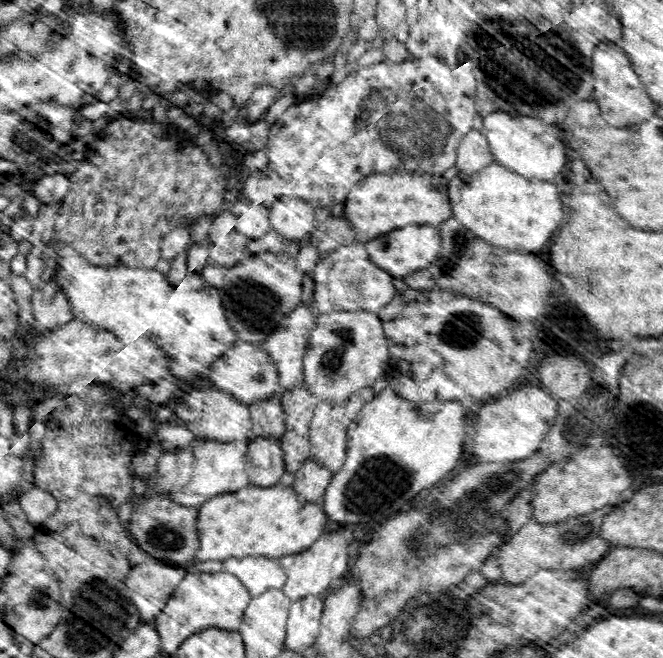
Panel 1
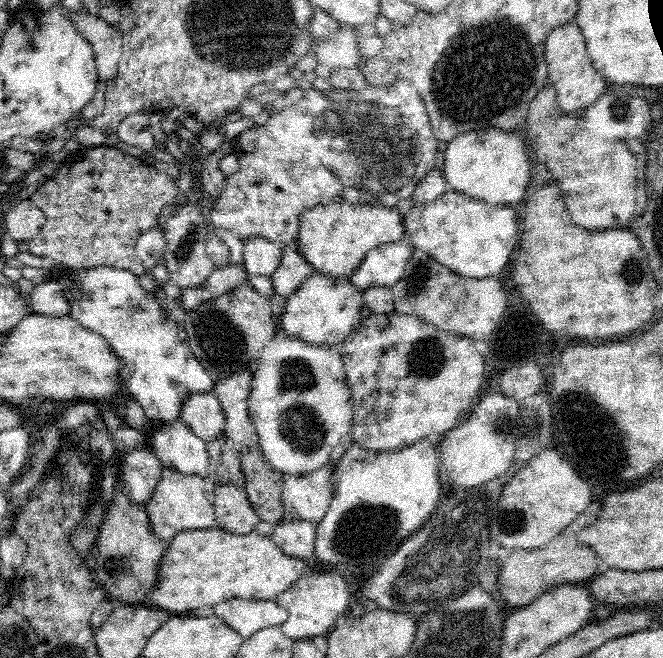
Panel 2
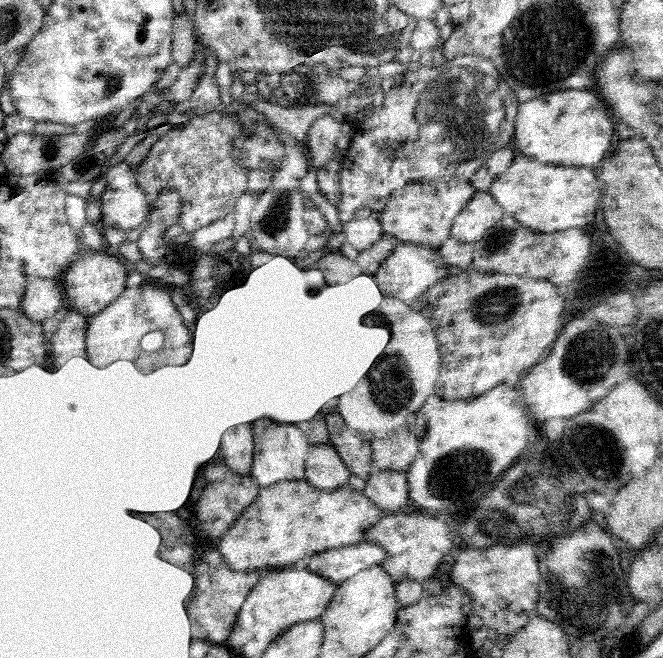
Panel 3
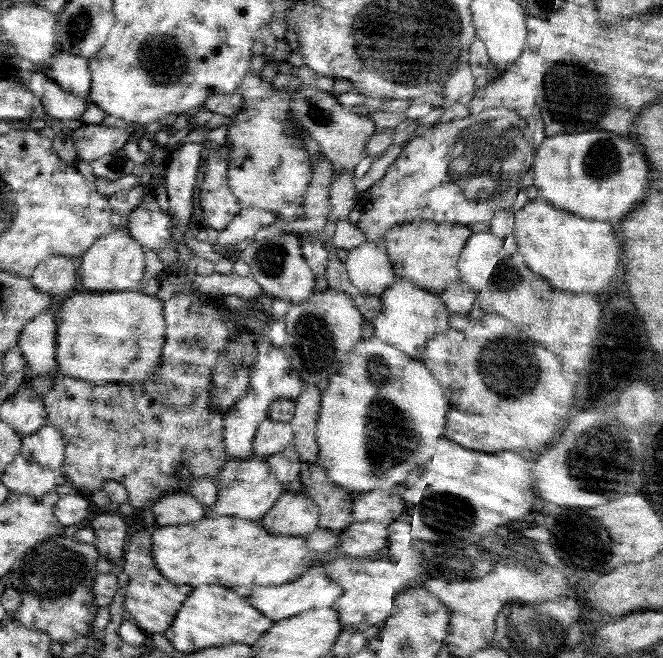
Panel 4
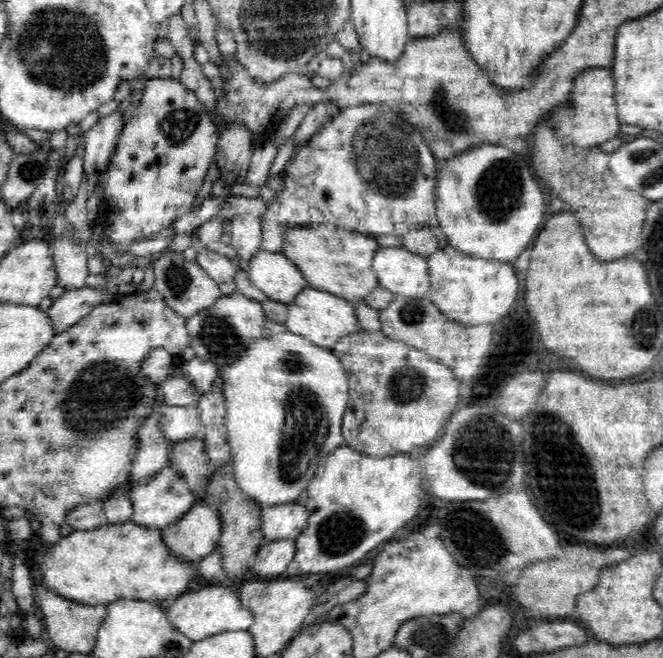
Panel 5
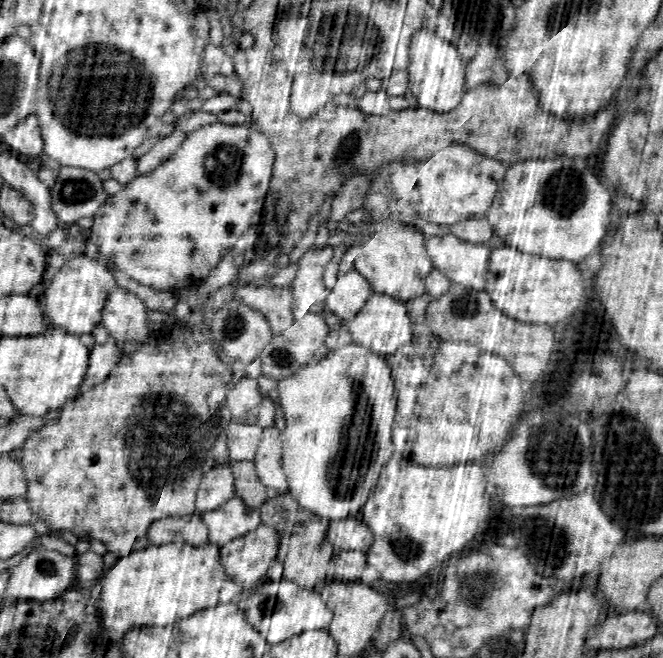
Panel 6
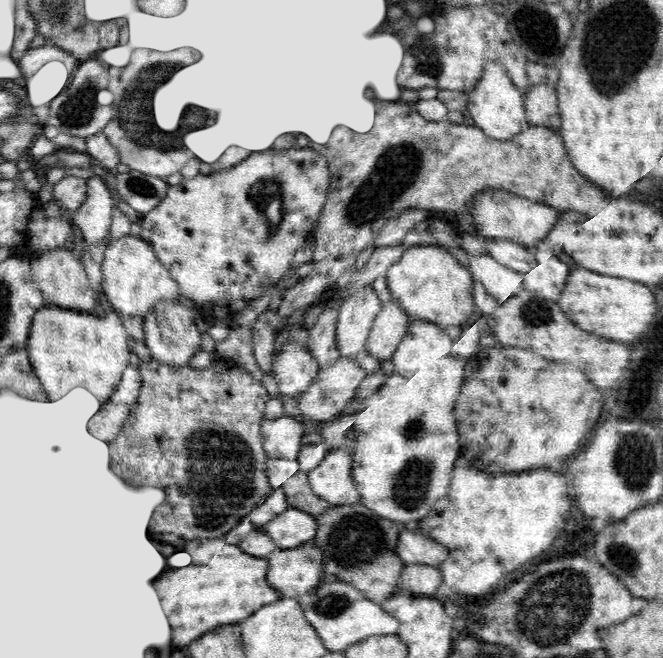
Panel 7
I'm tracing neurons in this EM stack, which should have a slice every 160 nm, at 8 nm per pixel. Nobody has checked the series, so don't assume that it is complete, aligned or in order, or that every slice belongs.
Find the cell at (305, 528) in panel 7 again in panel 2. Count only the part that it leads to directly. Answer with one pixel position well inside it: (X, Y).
(183, 503)

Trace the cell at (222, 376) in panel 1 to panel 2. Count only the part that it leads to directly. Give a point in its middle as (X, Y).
(204, 415)

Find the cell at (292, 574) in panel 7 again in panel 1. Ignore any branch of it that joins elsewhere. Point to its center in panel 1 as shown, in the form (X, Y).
(265, 465)

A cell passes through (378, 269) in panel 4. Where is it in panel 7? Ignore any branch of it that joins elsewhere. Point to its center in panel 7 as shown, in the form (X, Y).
(391, 323)

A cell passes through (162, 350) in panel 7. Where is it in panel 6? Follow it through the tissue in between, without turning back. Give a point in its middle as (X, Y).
(126, 317)

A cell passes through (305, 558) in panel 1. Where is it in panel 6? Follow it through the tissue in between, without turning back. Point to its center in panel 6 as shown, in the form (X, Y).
(358, 610)

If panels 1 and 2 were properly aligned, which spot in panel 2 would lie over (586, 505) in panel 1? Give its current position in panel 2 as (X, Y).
(557, 511)

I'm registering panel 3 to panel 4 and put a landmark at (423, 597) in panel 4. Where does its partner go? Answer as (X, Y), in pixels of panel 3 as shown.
(467, 575)

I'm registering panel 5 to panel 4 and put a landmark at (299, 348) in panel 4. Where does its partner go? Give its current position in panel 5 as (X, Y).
(203, 334)

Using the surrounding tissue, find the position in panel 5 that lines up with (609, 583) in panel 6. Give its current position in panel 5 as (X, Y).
(545, 591)

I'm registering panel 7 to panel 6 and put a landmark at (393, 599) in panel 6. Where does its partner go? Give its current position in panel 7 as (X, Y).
(461, 609)

